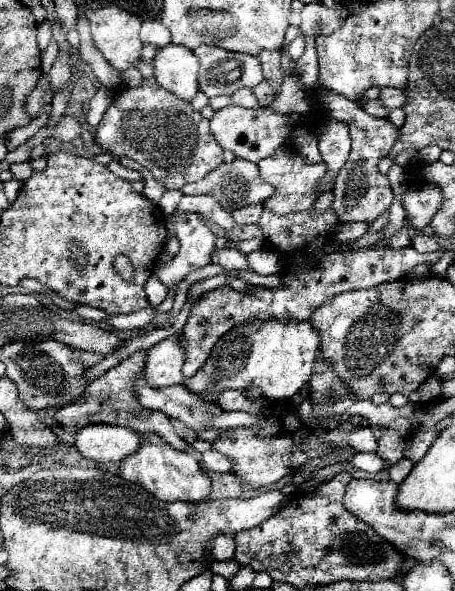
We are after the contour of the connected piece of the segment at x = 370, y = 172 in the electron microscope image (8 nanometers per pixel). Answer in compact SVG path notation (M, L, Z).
M321 96L321 104L325 104L323 110L329 118L347 122L351 132L351 154L347 158L347 166L343 166L335 178L335 198L331 208L341 222L373 222L391 206L393 200L389 180L377 170L377 164L391 152L399 130L387 118L371 118L359 102L345 100L343 96Z

